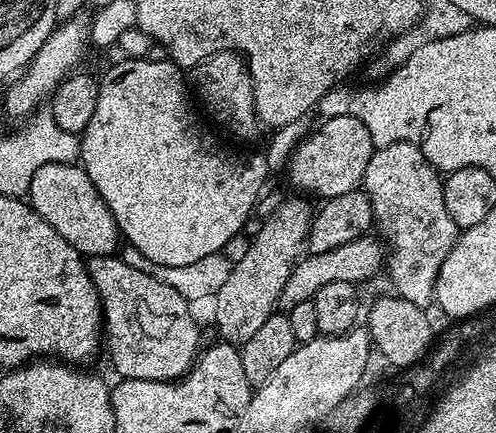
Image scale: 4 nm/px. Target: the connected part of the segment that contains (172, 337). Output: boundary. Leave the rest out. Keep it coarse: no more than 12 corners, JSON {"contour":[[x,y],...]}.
{"contour":[[118,255],[89,257],[124,379],[175,381],[200,333],[190,302]]}

